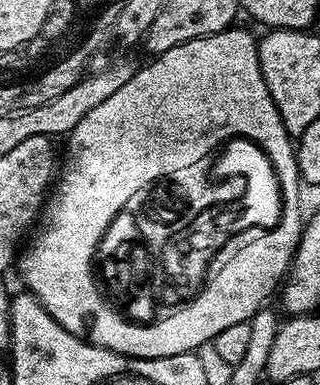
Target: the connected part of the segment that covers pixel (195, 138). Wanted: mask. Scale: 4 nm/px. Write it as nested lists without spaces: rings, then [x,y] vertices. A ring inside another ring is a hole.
[[[231,25],[220,33],[181,43],[163,55],[153,56],[149,60],[151,63],[147,67],[139,66],[134,76],[120,85],[120,89],[116,89],[108,101],[96,105],[92,113],[83,117],[65,140],[66,164],[63,167],[61,164],[60,174],[36,220],[34,240],[32,235],[16,260],[16,271],[22,274],[22,283],[26,286],[23,288],[38,298],[46,312],[60,326],[68,329],[68,333],[83,339],[91,348],[128,359],[163,359],[180,353],[197,352],[198,348],[213,341],[229,326],[247,322],[257,311],[263,310],[265,303],[262,302],[274,290],[275,294],[287,278],[304,226],[303,188],[298,178],[296,143],[286,131],[262,76],[258,60],[259,40],[252,32],[238,26]],[[226,131],[246,131],[246,135],[262,139],[262,143],[269,148],[270,155],[273,155],[278,165],[278,172],[281,172],[286,191],[285,223],[277,231],[243,229],[232,235],[230,247],[226,247],[226,255],[218,255],[218,263],[214,263],[214,279],[206,282],[206,295],[202,295],[194,307],[186,307],[186,311],[174,313],[174,319],[164,319],[147,327],[143,323],[138,327],[130,327],[130,323],[118,323],[117,315],[111,315],[103,307],[104,301],[95,295],[94,287],[91,286],[90,258],[94,256],[94,239],[102,235],[106,219],[118,211],[118,203],[122,203],[130,191],[138,191],[146,179],[154,179],[154,175],[162,175],[162,171],[174,171],[174,167],[186,167],[186,163],[194,163],[194,159],[198,159],[198,155],[202,155],[202,151],[206,151],[214,139],[222,139]]]

